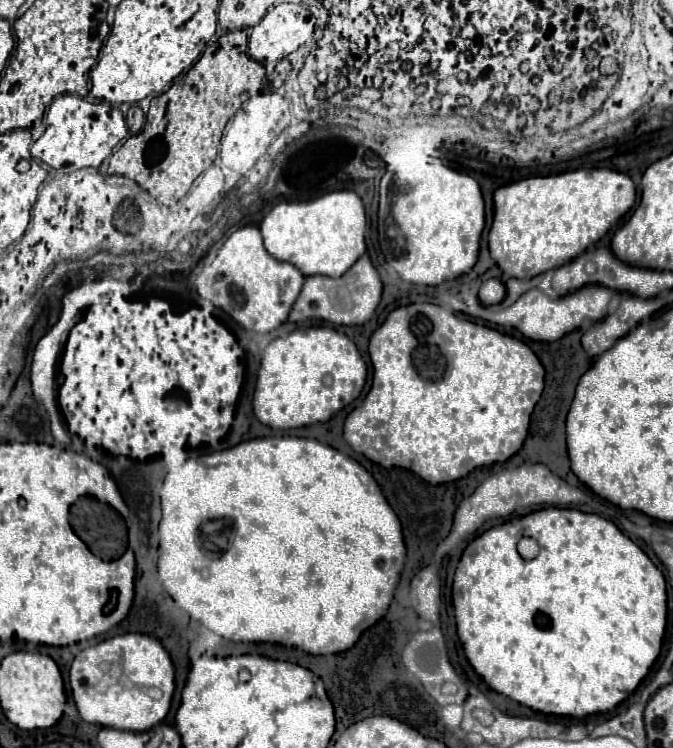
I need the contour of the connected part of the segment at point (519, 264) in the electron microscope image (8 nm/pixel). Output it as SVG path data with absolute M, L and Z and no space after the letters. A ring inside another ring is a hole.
M576 169L548 177L528 177L510 185L502 185L494 191L494 223L488 233L488 249L496 265L516 279L532 279L548 269L572 261L586 251L590 243L596 243L616 219L626 215L636 199L636 187L624 173L612 169Z

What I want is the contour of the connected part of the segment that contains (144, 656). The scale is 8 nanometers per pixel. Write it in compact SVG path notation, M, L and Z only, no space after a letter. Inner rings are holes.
M124 633L80 651L70 667L70 687L84 721L124 731L148 731L170 709L174 667L158 639L142 633Z

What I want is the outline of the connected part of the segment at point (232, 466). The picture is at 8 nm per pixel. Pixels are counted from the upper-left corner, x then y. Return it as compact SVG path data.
M262 437L242 441L230 449L214 451L202 457L196 457L196 473L194 459L186 461L180 469L170 471L164 477L160 489L160 505L162 505L162 521L160 521L160 547L158 547L158 575L164 589L176 601L180 609L184 609L190 617L200 621L210 631L230 639L244 643L282 643L290 647L300 647L312 655L330 655L350 649L364 629L372 627L378 619L388 613L392 595L398 585L398 577L404 565L406 547L402 539L402 527L382 495L378 483L370 473L352 457L324 445L316 439L304 437Z

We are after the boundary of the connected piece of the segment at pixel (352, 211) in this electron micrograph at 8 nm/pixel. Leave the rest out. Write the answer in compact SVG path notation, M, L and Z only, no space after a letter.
M334 191L328 197L318 197L306 203L284 201L278 203L260 225L266 251L286 263L292 263L306 277L308 275L326 275L340 277L344 275L358 257L366 251L364 231L366 231L366 213L362 199L354 191Z

